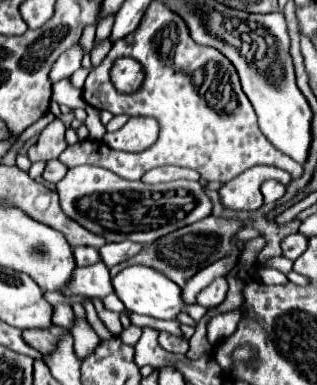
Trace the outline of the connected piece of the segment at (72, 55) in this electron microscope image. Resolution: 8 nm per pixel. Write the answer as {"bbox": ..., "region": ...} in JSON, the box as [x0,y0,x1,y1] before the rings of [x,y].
{"bbox":[48,44,82,82],"region":[[[76,44],[72,46],[68,52],[64,52],[54,64],[52,64],[52,70],[48,74],[50,82],[60,82],[64,78],[68,78],[70,74],[74,74],[78,68],[80,68],[80,60],[82,60],[82,48]]]}

